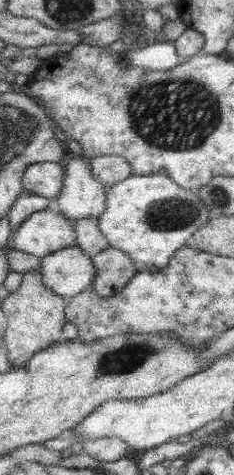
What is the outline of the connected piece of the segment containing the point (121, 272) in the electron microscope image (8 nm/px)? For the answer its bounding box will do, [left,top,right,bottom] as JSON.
[90,246,141,298]

